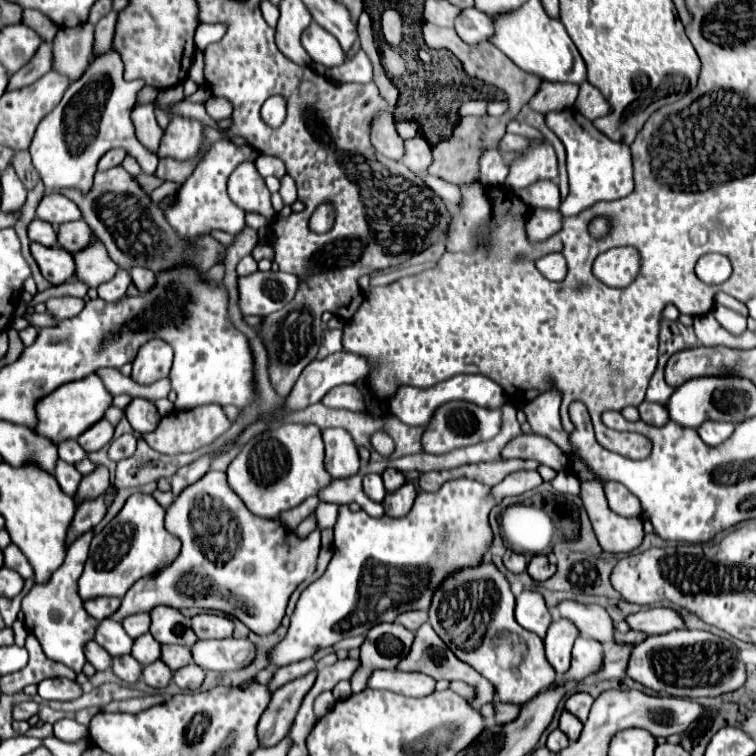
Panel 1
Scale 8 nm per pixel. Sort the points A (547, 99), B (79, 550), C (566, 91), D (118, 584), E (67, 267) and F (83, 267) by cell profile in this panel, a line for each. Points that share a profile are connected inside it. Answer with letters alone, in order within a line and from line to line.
A C
B
D
E
F

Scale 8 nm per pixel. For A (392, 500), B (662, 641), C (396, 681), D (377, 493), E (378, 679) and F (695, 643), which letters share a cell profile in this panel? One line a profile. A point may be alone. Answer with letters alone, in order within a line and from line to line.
A
B F
C E
D

